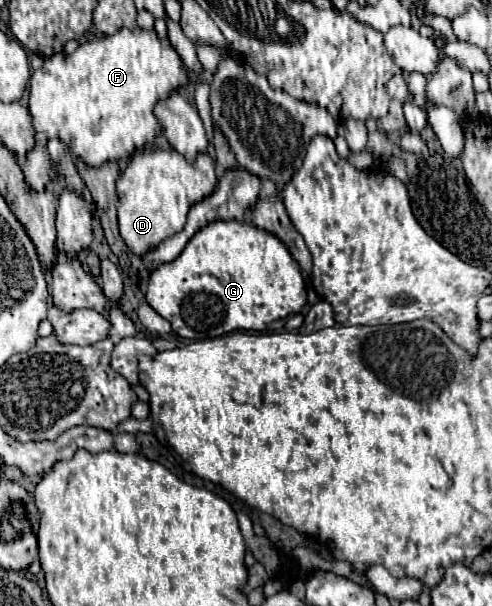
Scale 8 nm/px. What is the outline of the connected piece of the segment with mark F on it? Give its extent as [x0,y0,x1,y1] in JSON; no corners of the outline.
[21,27,189,191]

